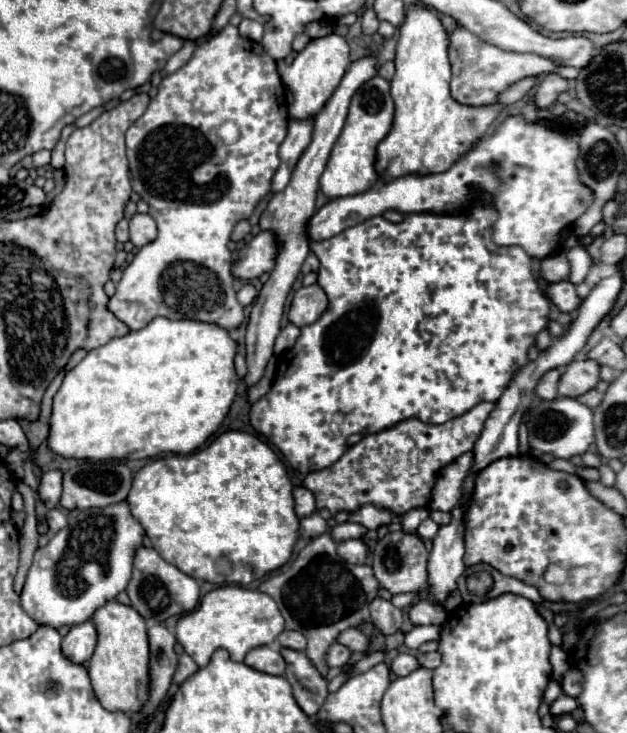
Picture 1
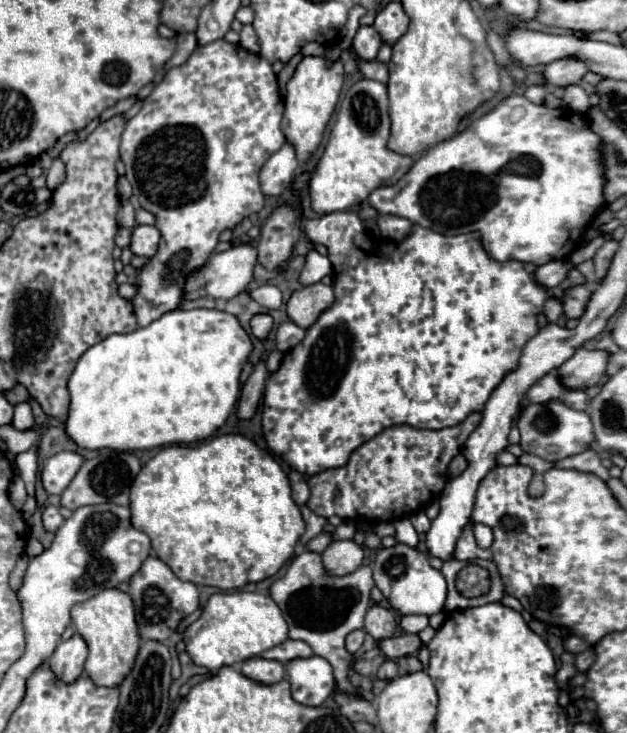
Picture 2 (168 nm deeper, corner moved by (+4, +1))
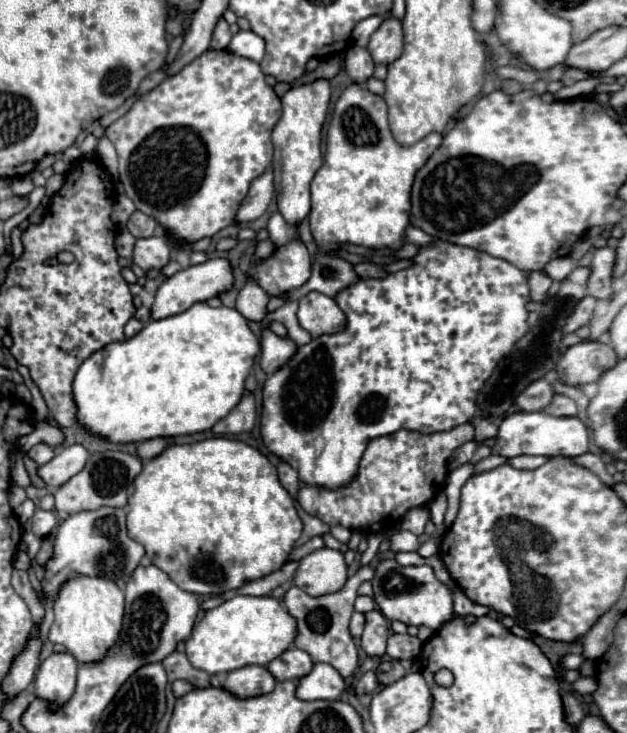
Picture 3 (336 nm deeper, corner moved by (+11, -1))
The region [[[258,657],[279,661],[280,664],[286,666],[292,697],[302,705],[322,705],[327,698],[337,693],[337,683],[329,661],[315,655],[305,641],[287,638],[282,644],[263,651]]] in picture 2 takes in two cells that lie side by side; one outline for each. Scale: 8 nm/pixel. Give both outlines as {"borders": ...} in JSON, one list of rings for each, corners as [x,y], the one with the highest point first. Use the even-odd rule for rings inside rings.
{"borders":[[[[287,638],[282,644],[263,651],[258,657],[279,661],[280,664],[286,666],[286,663],[290,661],[308,659],[313,655],[311,647],[305,641]]],[[[313,655],[308,659],[286,663],[287,680],[295,701],[319,706],[337,693],[337,683],[329,661]]]]}

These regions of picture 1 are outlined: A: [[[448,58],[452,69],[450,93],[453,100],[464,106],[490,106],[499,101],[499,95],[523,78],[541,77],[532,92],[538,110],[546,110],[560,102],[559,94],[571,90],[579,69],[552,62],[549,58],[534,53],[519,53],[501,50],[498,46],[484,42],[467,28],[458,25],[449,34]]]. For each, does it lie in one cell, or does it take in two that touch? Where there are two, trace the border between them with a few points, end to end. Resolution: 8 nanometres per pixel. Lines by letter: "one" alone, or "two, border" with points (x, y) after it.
A: two, border (540, 76), (554, 72), (564, 77), (569, 83)

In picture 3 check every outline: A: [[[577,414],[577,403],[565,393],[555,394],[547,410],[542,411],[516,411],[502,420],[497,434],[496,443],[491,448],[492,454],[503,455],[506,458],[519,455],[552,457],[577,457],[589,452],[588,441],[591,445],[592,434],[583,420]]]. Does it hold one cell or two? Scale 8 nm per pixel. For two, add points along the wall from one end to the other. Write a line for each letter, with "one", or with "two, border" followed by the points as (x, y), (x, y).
A: two, border (545, 411), (555, 416), (571, 416)

